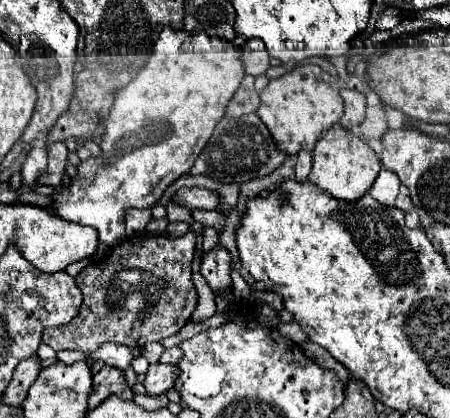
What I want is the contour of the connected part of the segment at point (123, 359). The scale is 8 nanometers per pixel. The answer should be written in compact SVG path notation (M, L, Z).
M104 343L104 345L100 345L100 349L96 349L96 353L88 355L88 361L102 361L110 367L124 371L132 363L132 353L130 353L130 347L126 347L126 345Z

